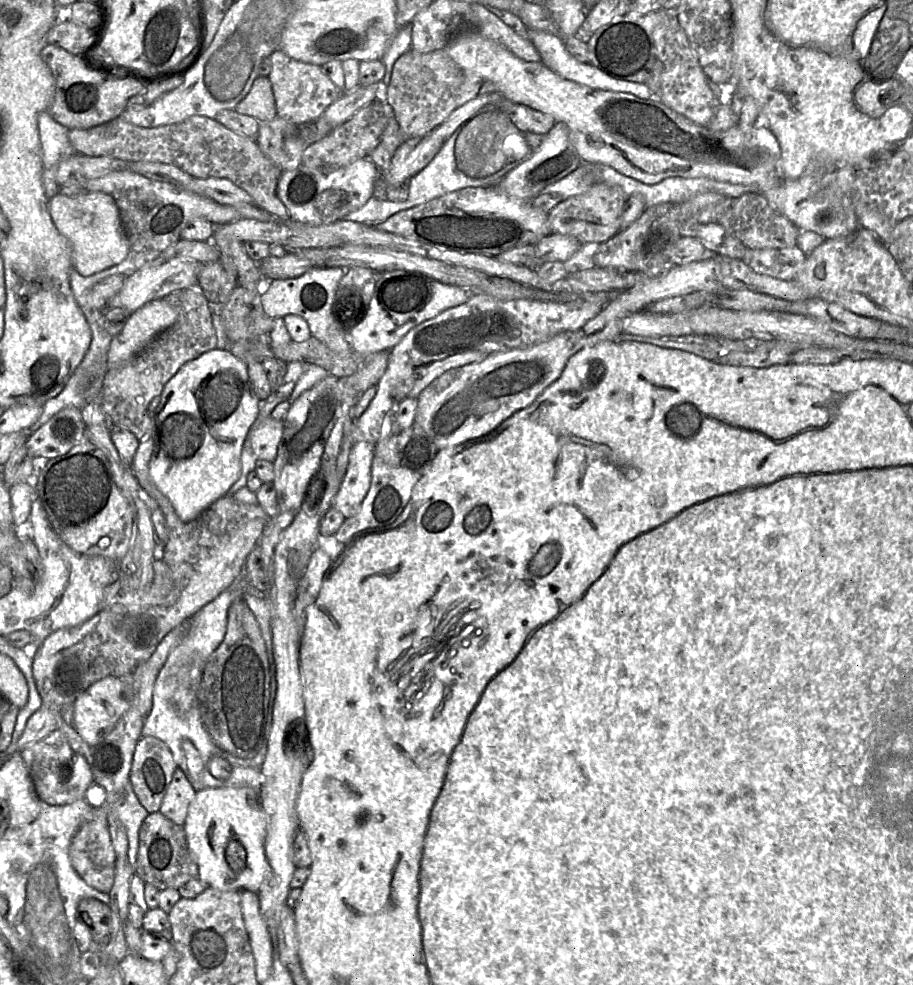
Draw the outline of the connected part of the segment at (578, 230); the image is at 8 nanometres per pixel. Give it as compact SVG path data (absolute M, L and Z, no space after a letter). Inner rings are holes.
M606 182L594 183L579 195L562 201L549 212L552 234L573 236L584 246L601 245L621 230L622 212L628 198L620 189Z

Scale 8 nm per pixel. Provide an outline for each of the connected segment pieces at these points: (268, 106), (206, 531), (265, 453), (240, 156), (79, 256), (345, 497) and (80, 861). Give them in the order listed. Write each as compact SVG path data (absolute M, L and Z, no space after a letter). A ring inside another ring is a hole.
M258 76L246 97L234 109L259 122L271 121L277 116L272 84L268 77Z
M102 388L100 395L91 401L100 404L111 425L125 427L136 435L138 447L132 461L135 477L140 487L155 500L168 530L168 539L158 543L156 556L179 577L182 590L177 601L170 606L144 608L139 605L117 605L102 608L82 624L59 629L49 635L32 655L32 673L41 697L41 707L29 718L18 740L18 751L59 730L65 709L74 706L79 694L93 683L107 676L120 679L133 674L170 630L228 590L244 570L249 553L259 544L270 519L259 504L245 504L227 494L213 502L194 520L182 521L149 472L155 440L152 413L140 412L120 397L103 393Z
M264 402L260 412L250 428L249 440L257 460L274 462L279 442L283 434L283 421L271 417L272 404Z
M192 116L182 122L146 128L133 125L117 117L88 129L70 129L69 141L77 153L87 156L107 156L124 161L161 162L183 170L195 178L224 178L250 195L254 203L278 219L289 220L289 211L277 195L277 184L282 170L261 151L255 139L232 131L206 116Z
M97 191L97 192L86 192L86 193L74 195L74 196L68 196L68 195L63 195L63 194L59 193L56 196L49 199L49 212L50 212L50 216L53 220L53 223L56 226L56 228L58 229L58 231L63 236L65 236L71 244L73 268L76 269L80 275L90 276L90 275L93 275L93 274L98 273L100 271L103 271L109 267L112 267L114 265L119 264L128 255L128 253L130 251L130 245L129 245L128 240L127 240L127 238L123 232L119 209L116 205L115 200L110 195L108 195L104 192L99 192L99 191Z
M358 441L352 444L346 474L333 500L332 507L345 518L355 516L369 490L375 444Z
M107 819L84 823L71 841L69 857L87 885L110 893L114 885L116 854Z

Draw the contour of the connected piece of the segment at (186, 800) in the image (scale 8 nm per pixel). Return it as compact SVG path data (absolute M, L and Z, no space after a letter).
M180 767L173 773L159 812L177 825L184 825L196 791Z

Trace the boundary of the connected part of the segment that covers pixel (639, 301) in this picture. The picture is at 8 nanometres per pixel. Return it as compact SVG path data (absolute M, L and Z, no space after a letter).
M698 261L684 268L673 268L647 279L635 287L620 292L602 311L590 319L581 329L561 332L540 344L488 355L481 362L451 369L430 383L417 397L418 405L414 426L419 427L435 444L438 450L453 447L494 431L504 420L516 412L529 407L562 374L568 360L579 351L604 341L614 341L622 334L625 318L647 309L654 303L686 296L692 293L706 295L704 305L713 303L713 295L725 290L716 274L716 266L709 261Z

